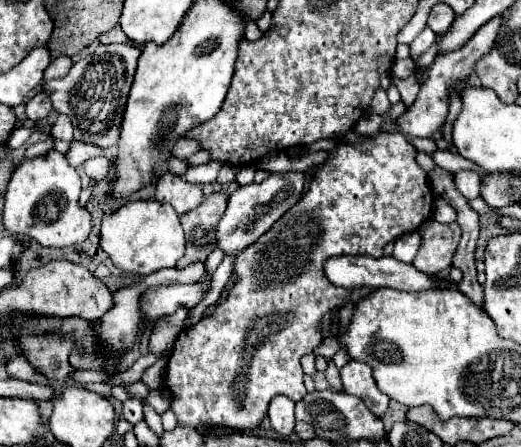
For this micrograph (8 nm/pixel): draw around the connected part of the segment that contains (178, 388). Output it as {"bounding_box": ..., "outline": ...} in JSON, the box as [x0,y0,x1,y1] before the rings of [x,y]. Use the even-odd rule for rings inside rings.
{"bounding_box":[165,17,501,431],"outline":[[[495,17],[479,27],[475,35],[459,49],[437,53],[435,63],[429,69],[429,79],[421,85],[415,103],[397,119],[399,133],[379,133],[363,143],[349,143],[333,149],[333,157],[315,171],[311,185],[299,203],[289,209],[289,213],[285,213],[285,217],[281,217],[281,221],[277,221],[263,237],[239,253],[233,269],[237,281],[229,297],[197,325],[183,329],[173,345],[165,371],[165,385],[173,393],[171,409],[175,411],[179,425],[225,425],[237,431],[251,431],[259,427],[261,419],[267,415],[267,407],[273,397],[285,395],[293,401],[301,401],[305,397],[307,391],[303,385],[303,369],[299,359],[311,353],[323,341],[317,327],[321,317],[327,311],[343,307],[351,293],[331,285],[325,279],[325,259],[335,255],[381,257],[383,247],[389,241],[399,239],[403,233],[417,231],[423,221],[429,219],[435,195],[429,187],[427,173],[415,161],[417,151],[407,141],[407,135],[431,137],[443,127],[449,109],[449,85],[459,89],[459,85],[467,81],[467,75],[475,69],[475,61],[479,61],[493,47],[499,27],[501,17]]]}

